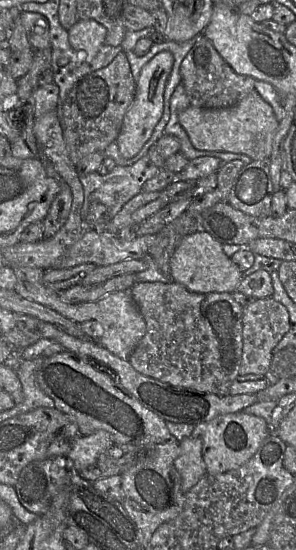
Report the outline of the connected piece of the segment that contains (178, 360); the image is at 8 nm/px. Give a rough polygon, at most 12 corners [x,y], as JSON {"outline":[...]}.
{"outline":[[175,281],[129,291],[134,370],[219,397],[239,375],[243,306]]}

